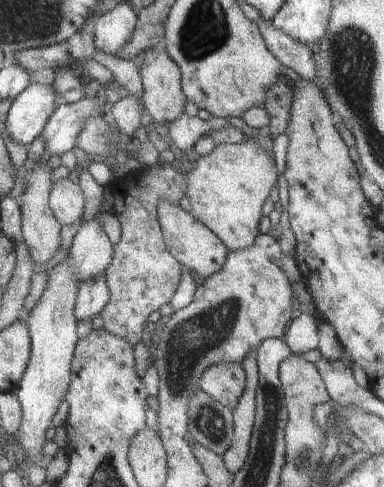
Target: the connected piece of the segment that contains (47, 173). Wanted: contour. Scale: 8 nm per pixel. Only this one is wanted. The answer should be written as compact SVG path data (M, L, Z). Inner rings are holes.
M44 158L35 170L23 173L27 181L27 188L20 198L23 214L23 242L28 245L30 254L36 263L50 261L58 253L60 243L62 243L60 241L60 229L62 229L62 225L56 219L51 209L51 192L54 187L54 182L61 171L53 171L48 165L44 165L43 160Z

